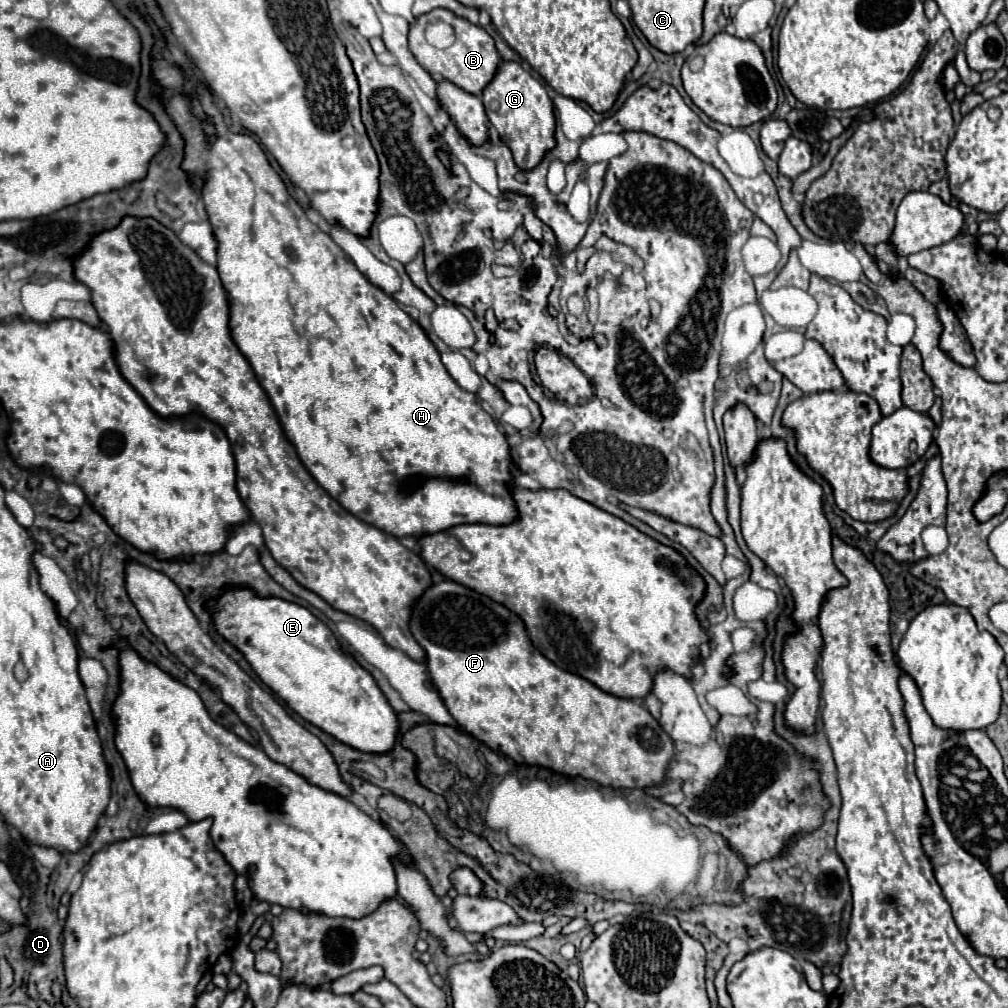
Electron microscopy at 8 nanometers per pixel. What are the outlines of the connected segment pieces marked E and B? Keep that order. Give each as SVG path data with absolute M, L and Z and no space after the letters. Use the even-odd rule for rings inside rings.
M237 587L227 589L219 601L209 603L209 609L213 613L217 631L243 651L245 659L251 663L261 681L305 721L317 725L325 733L333 735L337 741L343 741L345 745L351 745L353 749L359 749L363 753L387 753L387 749L395 747L399 733L397 713L387 703L381 689L375 685L371 673L361 667L351 655L347 655L331 629L305 607L283 601L279 597L263 599L257 597L251 589Z
M433 9L425 15L419 15L411 25L409 25L409 51L415 55L417 63L429 71L433 77L437 79L447 79L453 85L461 87L463 91L471 93L471 95L481 95L481 91L485 89L485 85L491 81L491 77L495 75L495 69L501 63L501 57L495 49L495 43L491 39L491 35L479 27L473 25L471 21L467 21L465 17L459 17L455 13L451 13L449 9ZM435 21L445 21L449 25L453 25L455 29L455 43L447 49L435 49L425 41L425 27L427 23L435 23Z

